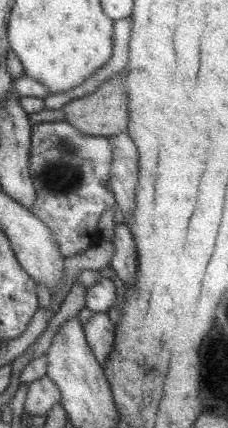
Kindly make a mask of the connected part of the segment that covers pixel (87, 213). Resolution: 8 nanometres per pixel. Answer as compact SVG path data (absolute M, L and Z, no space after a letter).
M65 120L42 121L31 126L28 154L28 174L36 195L30 212L51 230L63 258L80 255L100 238L97 230L99 215L113 207L114 195L109 187L112 155L110 139L81 133Z

